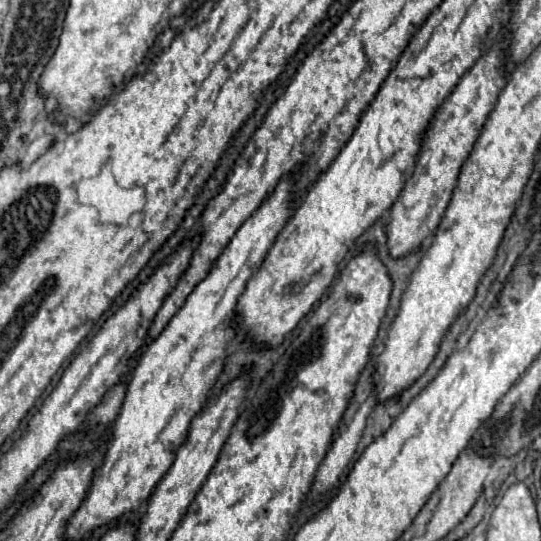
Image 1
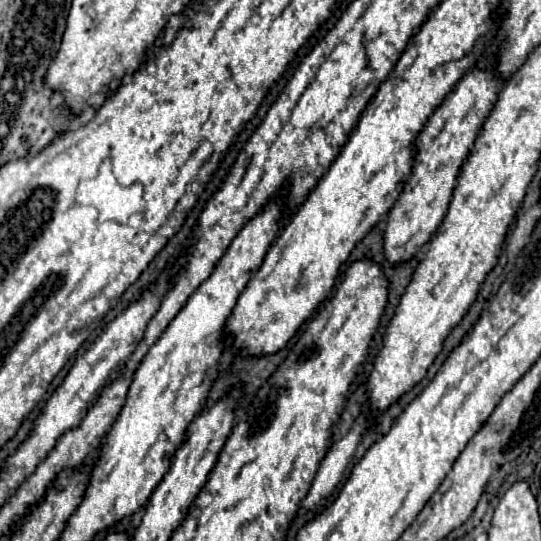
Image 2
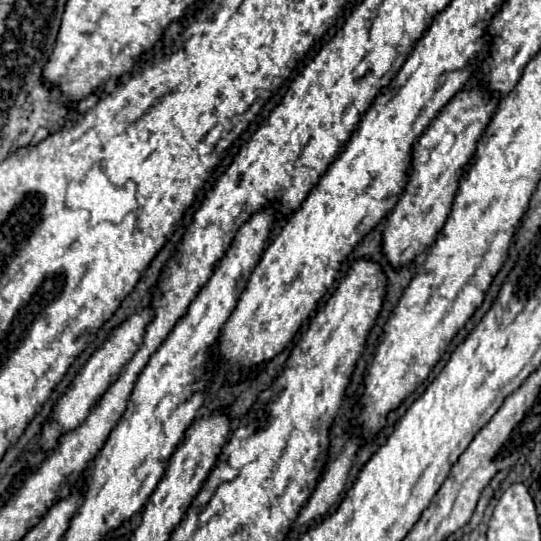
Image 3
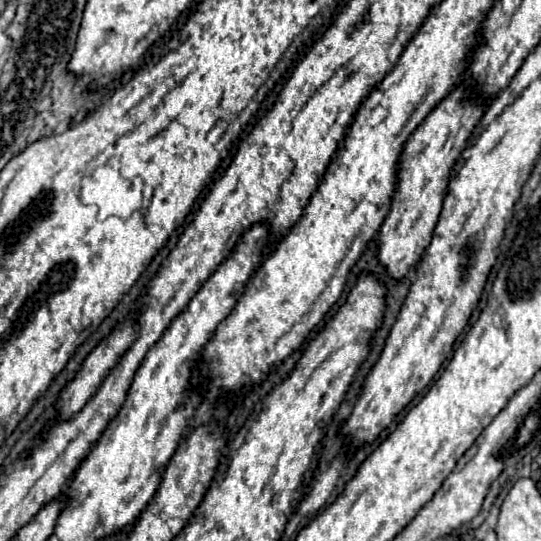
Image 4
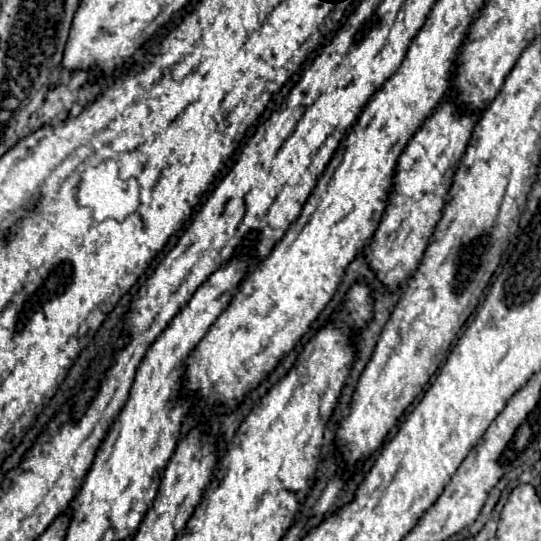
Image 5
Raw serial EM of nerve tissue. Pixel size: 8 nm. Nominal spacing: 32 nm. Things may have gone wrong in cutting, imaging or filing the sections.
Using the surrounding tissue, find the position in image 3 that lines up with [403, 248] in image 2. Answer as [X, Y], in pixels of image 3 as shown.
[406, 244]

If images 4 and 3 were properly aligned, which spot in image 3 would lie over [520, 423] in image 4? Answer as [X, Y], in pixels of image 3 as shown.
[516, 425]

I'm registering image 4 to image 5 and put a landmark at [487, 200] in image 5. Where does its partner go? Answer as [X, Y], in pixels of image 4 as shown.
[483, 193]

